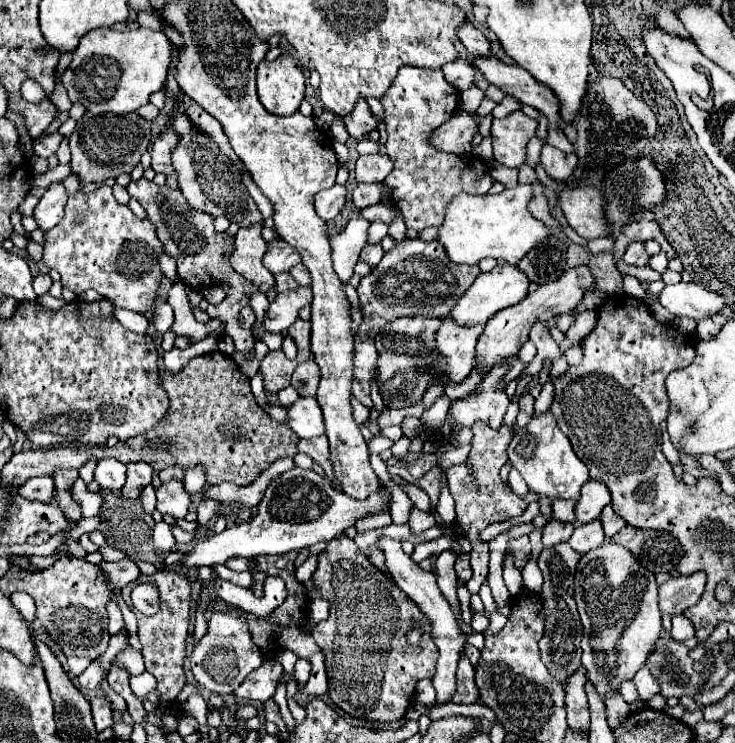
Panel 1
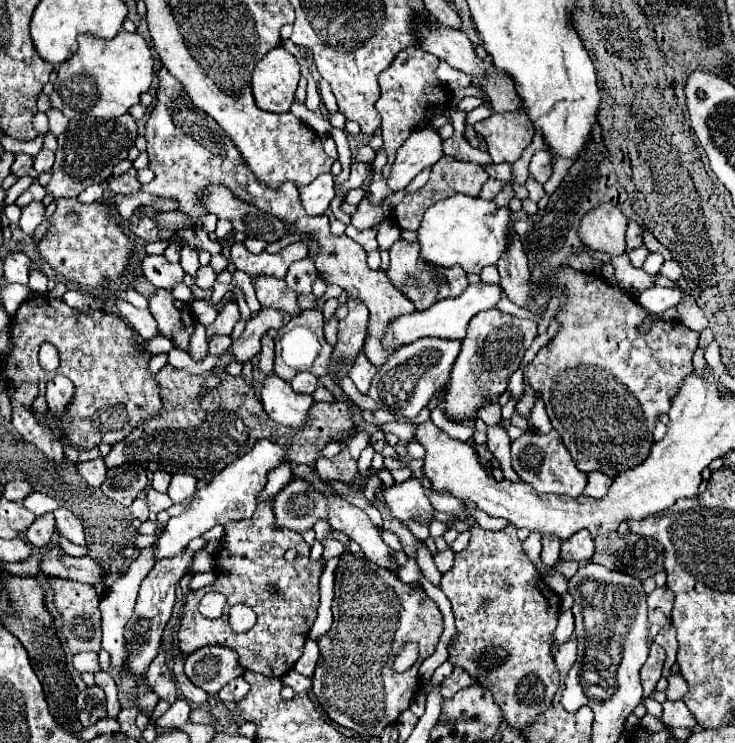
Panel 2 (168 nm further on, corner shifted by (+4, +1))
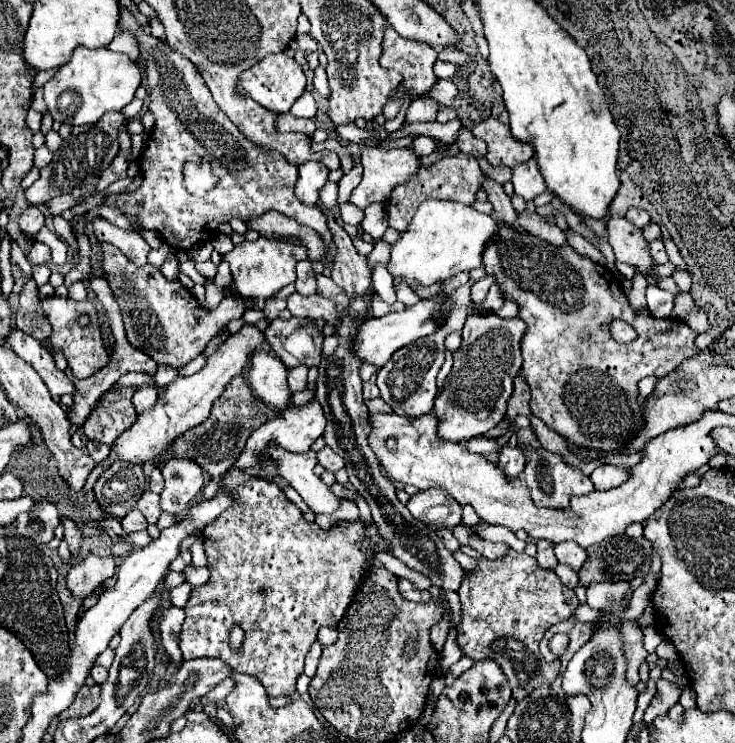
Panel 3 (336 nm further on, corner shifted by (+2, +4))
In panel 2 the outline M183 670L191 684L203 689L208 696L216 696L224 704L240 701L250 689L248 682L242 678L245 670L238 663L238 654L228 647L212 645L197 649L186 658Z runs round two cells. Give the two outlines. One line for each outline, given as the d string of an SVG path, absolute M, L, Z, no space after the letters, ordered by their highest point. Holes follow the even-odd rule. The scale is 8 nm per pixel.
M219 645L191 653L184 662L183 670L191 684L203 689L208 696L217 696L224 685L242 676L245 671L238 663L235 651Z
M242 676L236 677L233 681L230 681L227 685L224 685L217 693L217 700L222 703L236 703L240 701L249 692L250 685L246 682Z

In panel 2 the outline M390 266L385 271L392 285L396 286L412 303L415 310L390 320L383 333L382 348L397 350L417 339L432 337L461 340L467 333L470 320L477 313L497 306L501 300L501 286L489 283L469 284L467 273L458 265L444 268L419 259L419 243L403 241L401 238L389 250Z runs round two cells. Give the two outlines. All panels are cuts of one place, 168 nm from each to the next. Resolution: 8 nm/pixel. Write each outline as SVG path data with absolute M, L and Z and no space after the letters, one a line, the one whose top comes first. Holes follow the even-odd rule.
M401 238L389 250L390 266L385 271L392 285L396 286L412 303L415 310L424 311L436 301L458 297L465 290L468 283L467 273L458 265L444 268L434 266L419 259L419 243L403 241Z
M483 281L468 284L466 290L458 297L436 301L434 305L424 309L424 311L414 310L413 313L407 313L390 320L381 339L382 348L397 350L425 337L451 340L464 339L472 317L477 313L495 308L499 300L501 300L501 286L489 285L489 283L483 283Z

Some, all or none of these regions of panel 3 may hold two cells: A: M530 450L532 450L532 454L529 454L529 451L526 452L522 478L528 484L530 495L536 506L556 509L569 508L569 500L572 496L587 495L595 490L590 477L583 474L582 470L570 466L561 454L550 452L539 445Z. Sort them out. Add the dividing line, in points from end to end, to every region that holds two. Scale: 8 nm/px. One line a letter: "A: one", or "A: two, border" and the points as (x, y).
A: one

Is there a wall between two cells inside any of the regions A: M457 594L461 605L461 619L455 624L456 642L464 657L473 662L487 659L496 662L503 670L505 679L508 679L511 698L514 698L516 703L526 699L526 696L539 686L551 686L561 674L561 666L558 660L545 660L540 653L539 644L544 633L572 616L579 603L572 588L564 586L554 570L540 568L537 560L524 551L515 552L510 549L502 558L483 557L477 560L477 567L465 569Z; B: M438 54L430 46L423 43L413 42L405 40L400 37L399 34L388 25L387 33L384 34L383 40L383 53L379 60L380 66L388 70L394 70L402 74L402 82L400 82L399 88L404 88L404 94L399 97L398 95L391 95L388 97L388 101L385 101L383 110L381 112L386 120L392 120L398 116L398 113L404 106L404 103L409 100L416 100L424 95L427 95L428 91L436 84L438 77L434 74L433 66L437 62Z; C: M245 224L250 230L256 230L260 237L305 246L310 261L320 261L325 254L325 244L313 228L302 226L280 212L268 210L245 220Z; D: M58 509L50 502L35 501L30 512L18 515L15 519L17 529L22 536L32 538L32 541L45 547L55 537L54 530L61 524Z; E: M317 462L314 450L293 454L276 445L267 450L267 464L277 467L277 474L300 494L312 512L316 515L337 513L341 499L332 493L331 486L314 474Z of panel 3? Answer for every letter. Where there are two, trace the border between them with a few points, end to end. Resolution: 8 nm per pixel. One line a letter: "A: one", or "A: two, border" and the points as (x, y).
A: one
B: one
C: one
D: one
E: one

